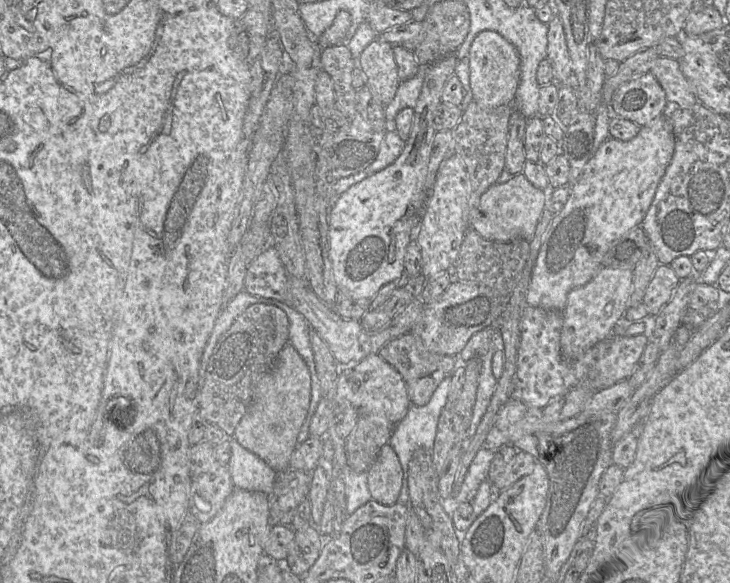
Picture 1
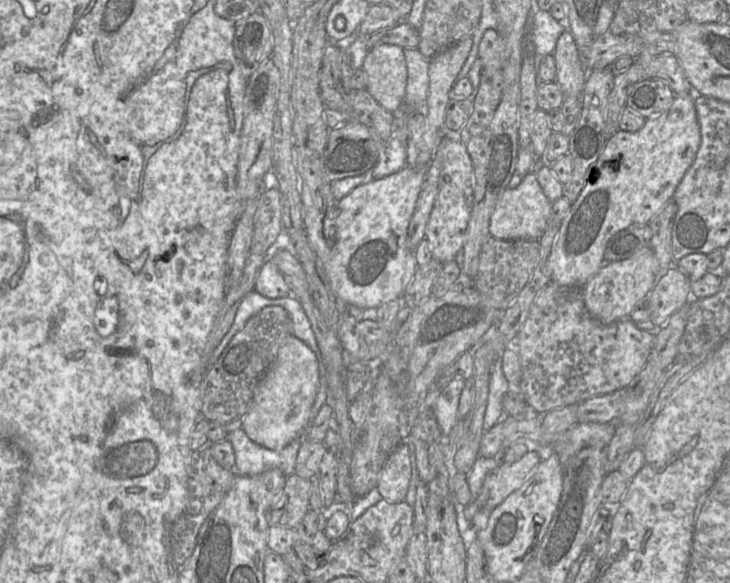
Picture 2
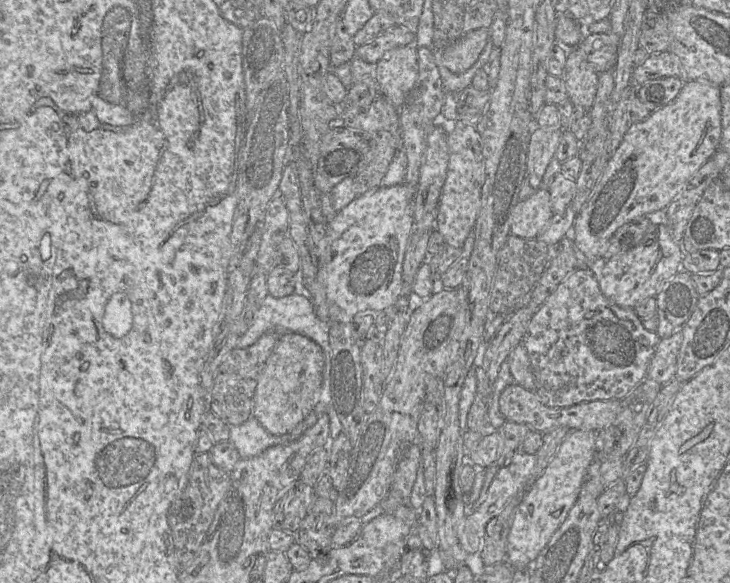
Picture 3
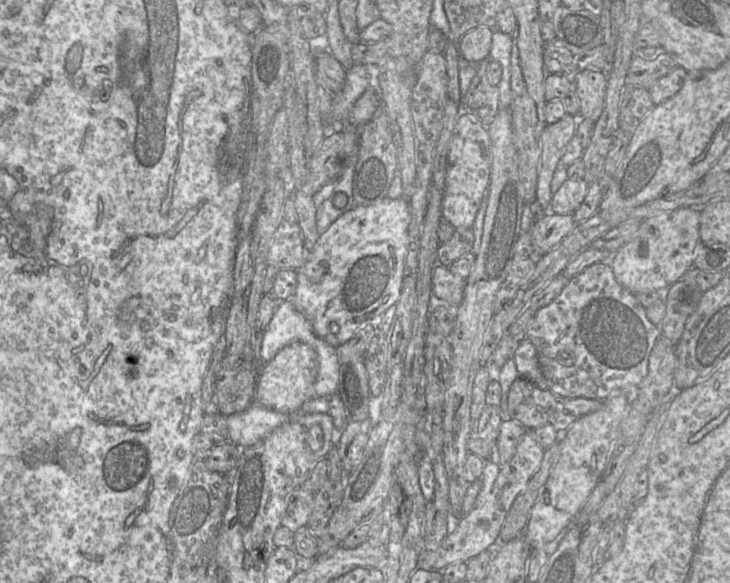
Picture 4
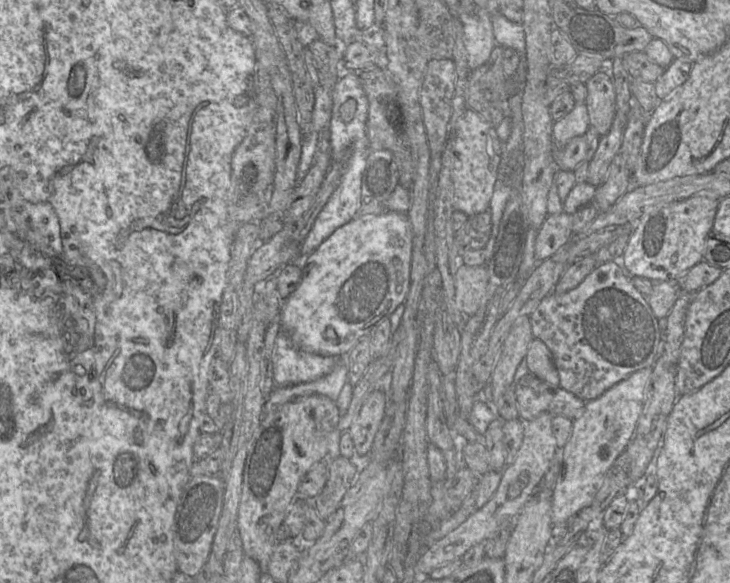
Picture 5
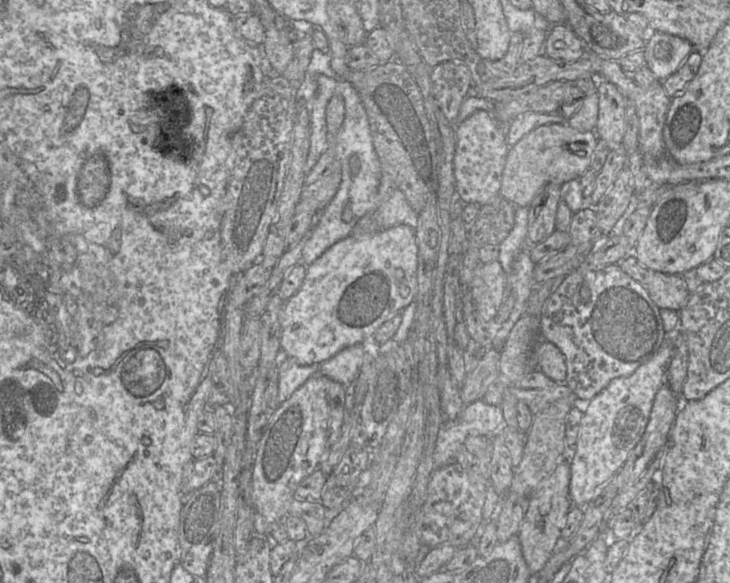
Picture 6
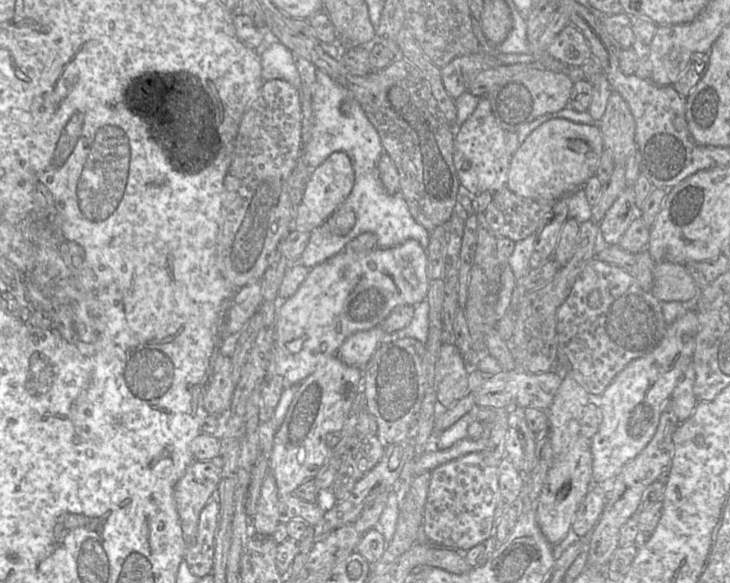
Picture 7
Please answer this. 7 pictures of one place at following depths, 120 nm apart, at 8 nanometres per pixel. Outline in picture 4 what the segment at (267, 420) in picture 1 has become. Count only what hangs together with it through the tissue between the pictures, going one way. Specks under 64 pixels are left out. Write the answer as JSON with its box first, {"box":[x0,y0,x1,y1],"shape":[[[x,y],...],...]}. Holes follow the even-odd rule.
{"box":[255,342,318,413],"shape":[[[302,342],[288,344],[260,368],[256,382],[255,401],[281,413],[298,410],[316,395],[312,382],[317,375],[317,369],[318,357],[312,347]]]}

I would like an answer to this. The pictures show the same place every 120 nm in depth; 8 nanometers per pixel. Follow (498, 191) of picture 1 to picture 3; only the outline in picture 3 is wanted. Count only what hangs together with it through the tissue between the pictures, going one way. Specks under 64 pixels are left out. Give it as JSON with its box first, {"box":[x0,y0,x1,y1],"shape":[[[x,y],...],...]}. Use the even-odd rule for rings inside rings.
{"box":[511,187,553,238],"shape":[[[540,187],[528,199],[519,201],[513,209],[511,235],[536,238],[553,214],[550,194],[547,189]]]}

